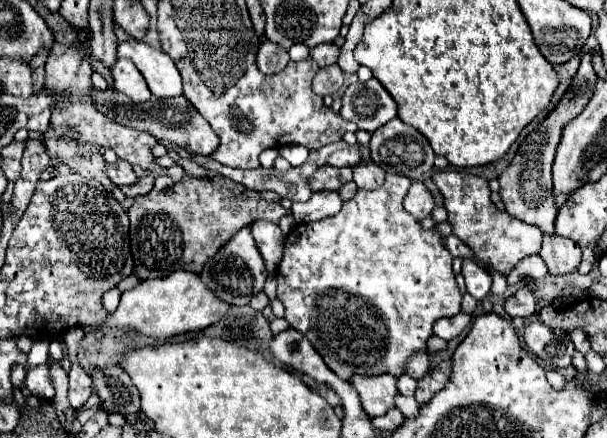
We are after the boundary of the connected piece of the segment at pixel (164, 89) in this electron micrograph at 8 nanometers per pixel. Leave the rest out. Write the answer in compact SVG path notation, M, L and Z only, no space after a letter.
M130 39L130 41L118 41L116 57L130 59L144 75L150 91L156 97L160 99L178 97L182 93L182 77L172 59L164 51L154 49L144 41Z

